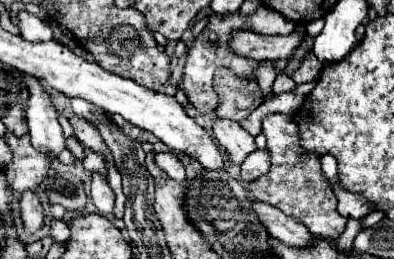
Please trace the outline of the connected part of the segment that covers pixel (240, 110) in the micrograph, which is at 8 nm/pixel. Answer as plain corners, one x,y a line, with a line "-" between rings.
220,67
214,73
214,89
220,97
216,115
222,119
242,121
246,119
262,101
262,91
254,81
240,81
230,69

